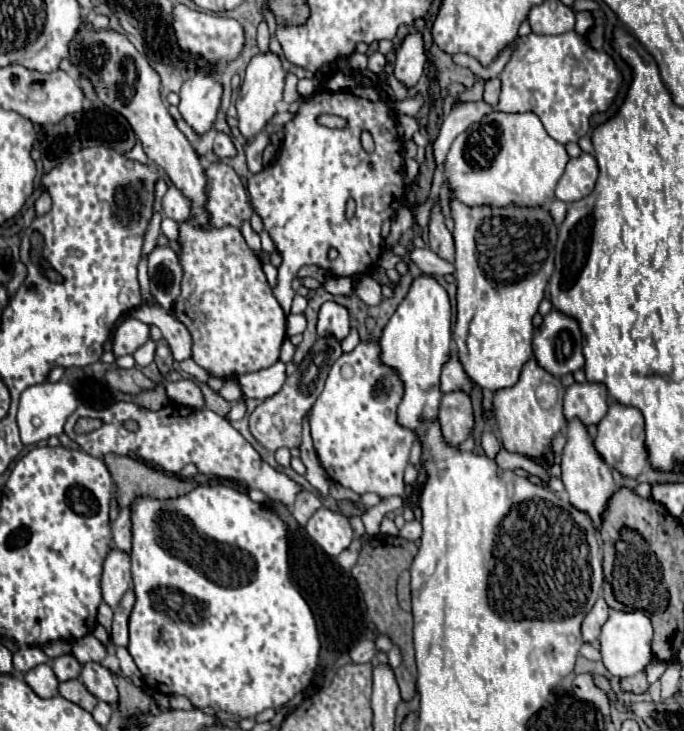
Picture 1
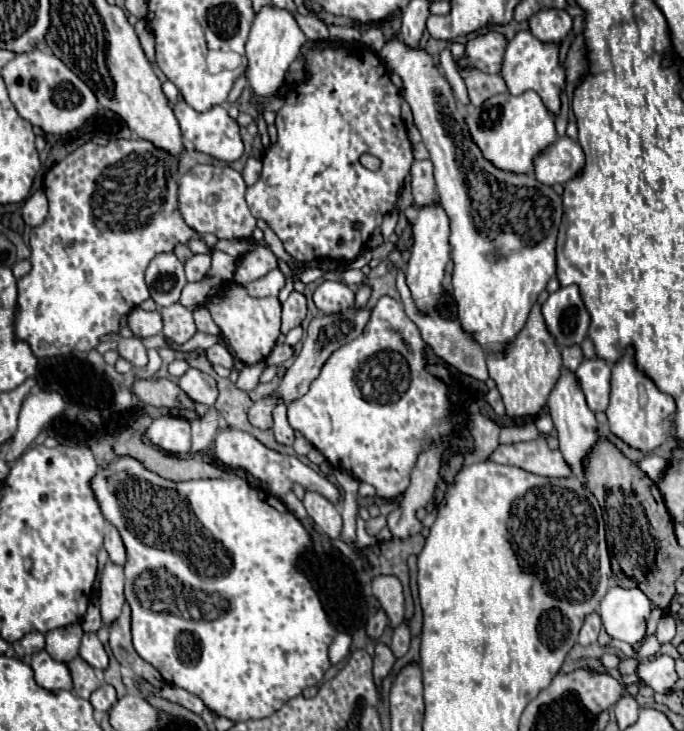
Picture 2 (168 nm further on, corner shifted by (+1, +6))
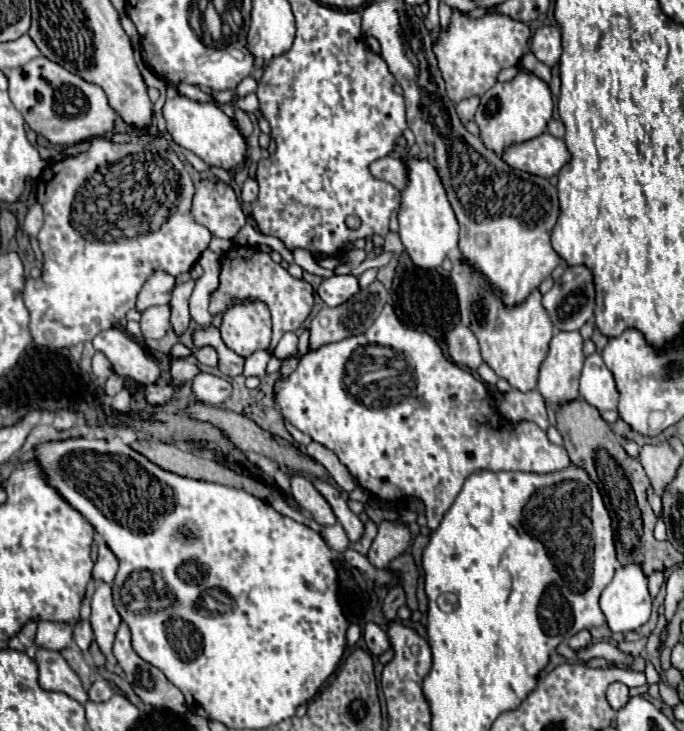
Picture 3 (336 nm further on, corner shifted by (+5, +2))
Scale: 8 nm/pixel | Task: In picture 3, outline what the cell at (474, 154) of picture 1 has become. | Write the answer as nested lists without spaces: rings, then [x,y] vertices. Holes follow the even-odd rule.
[[[519,72],[511,82],[497,82],[491,90],[481,96],[481,104],[475,114],[479,136],[483,144],[503,158],[505,148],[527,142],[547,132],[547,124],[553,116],[553,98],[549,86],[539,80],[533,72]]]

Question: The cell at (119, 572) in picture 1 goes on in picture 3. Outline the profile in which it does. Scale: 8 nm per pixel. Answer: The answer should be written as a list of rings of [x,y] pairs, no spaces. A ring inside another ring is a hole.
[[[101,582],[93,594],[91,600],[91,626],[93,626],[93,634],[95,640],[99,644],[99,648],[103,650],[103,654],[107,656],[107,670],[115,668],[115,658],[111,654],[111,644],[115,638],[115,632],[121,624],[121,616],[115,610],[113,604],[113,596],[111,596],[111,584]]]

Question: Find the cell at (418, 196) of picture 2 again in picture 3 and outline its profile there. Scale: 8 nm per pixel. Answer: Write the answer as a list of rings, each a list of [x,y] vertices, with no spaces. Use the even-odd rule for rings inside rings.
[[[381,158],[381,160],[375,160],[371,166],[369,166],[371,174],[379,180],[385,180],[389,184],[393,184],[397,190],[405,190],[407,182],[409,182],[409,168],[407,168],[407,162],[401,160],[401,158]]]

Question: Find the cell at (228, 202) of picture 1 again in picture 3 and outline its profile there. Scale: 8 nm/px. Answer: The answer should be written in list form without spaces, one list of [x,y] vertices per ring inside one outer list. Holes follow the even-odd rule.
[[[219,178],[195,182],[191,214],[197,224],[223,240],[233,240],[247,222],[235,190]]]

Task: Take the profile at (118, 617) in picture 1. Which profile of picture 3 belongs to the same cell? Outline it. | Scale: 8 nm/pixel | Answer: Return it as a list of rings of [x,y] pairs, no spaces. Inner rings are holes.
[[[121,622],[117,630],[117,636],[113,642],[113,656],[123,668],[131,688],[145,704],[151,704],[157,708],[171,708],[177,714],[183,714],[187,710],[181,690],[173,686],[159,668],[147,664],[135,654],[135,650],[131,648],[129,626],[125,622]]]

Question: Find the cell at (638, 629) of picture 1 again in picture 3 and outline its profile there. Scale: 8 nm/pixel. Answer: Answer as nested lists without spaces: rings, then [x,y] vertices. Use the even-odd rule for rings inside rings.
[[[625,566],[615,572],[601,594],[601,610],[615,634],[631,632],[649,620],[651,596],[641,566]]]

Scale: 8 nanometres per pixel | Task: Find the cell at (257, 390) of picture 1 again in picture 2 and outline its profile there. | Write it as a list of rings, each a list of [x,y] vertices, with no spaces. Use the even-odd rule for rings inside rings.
[[[219,344],[207,348],[207,350],[205,350],[205,356],[207,356],[207,360],[209,360],[211,364],[221,364],[221,366],[225,366],[225,368],[235,368],[233,358],[231,358],[231,356],[227,354],[227,350],[225,350],[223,346],[219,346]]]

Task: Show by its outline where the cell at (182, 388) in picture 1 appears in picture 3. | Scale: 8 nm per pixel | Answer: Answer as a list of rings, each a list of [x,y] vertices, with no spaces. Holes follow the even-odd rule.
[[[199,372],[193,382],[191,382],[191,392],[197,400],[201,402],[207,402],[207,404],[221,404],[229,398],[231,394],[231,384],[219,376],[213,376],[213,374],[205,374],[205,372]]]

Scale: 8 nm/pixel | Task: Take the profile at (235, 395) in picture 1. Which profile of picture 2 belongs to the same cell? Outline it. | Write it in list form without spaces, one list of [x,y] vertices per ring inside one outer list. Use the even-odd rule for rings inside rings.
[[[257,362],[257,364],[245,364],[239,378],[237,378],[237,386],[241,390],[253,390],[259,384],[259,376],[263,372],[267,364],[265,362]]]

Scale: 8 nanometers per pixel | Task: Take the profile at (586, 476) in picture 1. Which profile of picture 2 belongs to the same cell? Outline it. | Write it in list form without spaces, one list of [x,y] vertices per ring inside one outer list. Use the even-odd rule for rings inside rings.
[[[561,368],[561,376],[559,376],[557,384],[553,386],[549,398],[547,398],[547,406],[549,406],[551,418],[555,422],[557,438],[559,438],[559,448],[561,448],[565,460],[573,468],[573,474],[583,476],[581,458],[585,458],[587,452],[593,448],[593,444],[599,440],[599,424],[595,420],[595,414],[589,410],[589,406],[585,402],[585,396],[583,396],[583,392],[579,388],[575,372],[571,372],[567,368]]]

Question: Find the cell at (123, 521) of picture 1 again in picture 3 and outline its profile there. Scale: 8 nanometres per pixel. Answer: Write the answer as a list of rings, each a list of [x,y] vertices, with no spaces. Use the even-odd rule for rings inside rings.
[[[97,536],[95,540],[99,544],[99,558],[97,558],[95,568],[93,568],[93,578],[111,584],[113,578],[115,578],[115,574],[117,574],[117,568],[119,568],[117,556],[109,550],[109,546],[105,544],[105,540],[101,536]]]

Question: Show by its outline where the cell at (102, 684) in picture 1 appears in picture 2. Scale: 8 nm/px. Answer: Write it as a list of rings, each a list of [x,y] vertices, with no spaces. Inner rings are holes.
[[[95,632],[83,634],[79,654],[81,654],[81,658],[83,658],[85,662],[89,662],[89,664],[91,664],[93,668],[97,668],[97,670],[105,670],[107,664],[109,664],[107,652],[105,652],[105,648],[103,648],[103,644],[99,642],[99,638],[97,638]]]

